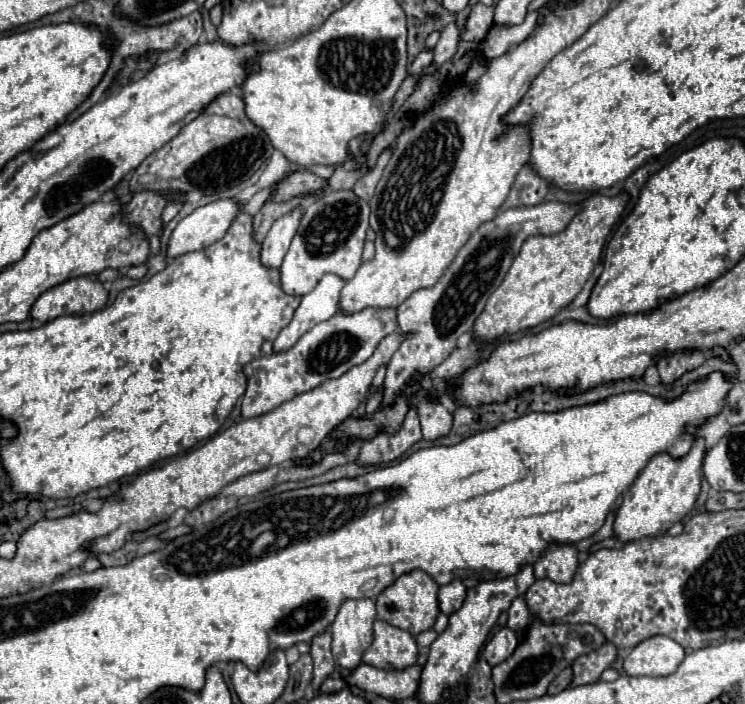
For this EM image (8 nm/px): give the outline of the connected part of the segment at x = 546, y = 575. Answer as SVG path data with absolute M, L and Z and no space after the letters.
M550 543L540 559L534 561L536 579L552 579L556 583L570 583L578 567L578 551L570 543Z

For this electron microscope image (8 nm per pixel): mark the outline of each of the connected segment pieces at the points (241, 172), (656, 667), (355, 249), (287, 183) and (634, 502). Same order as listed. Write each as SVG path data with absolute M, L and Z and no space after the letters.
M224 93L212 101L206 111L188 123L170 143L148 155L132 175L132 191L182 191L198 189L214 195L250 179L274 153L268 135L256 127L244 111L244 99L236 93Z
M656 635L636 645L624 657L624 671L628 675L664 677L676 671L684 659L684 649L670 637Z
M326 191L322 193L302 217L296 237L280 267L282 289L288 295L310 293L324 273L336 273L342 279L352 279L362 263L362 249L366 231L370 227L370 205L356 197L354 191Z
M296 171L292 175L288 175L284 181L278 183L276 187L276 193L272 195L274 201L286 201L294 195L308 195L316 189L324 189L326 187L326 181L316 177L314 173L308 173L308 171Z
M696 437L692 449L684 457L672 457L670 453L654 455L648 465L640 471L632 487L622 495L616 511L614 531L622 541L636 541L642 537L656 537L670 529L670 525L682 521L694 507L702 483L702 461L704 461L704 437Z

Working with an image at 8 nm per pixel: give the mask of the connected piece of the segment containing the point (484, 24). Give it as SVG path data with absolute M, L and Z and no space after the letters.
M478 1L470 11L470 17L466 23L466 33L462 35L462 39L480 43L486 37L488 29L492 27L492 13L494 13L492 7L486 7Z

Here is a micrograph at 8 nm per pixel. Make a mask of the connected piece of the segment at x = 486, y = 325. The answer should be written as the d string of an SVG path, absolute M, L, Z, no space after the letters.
M620 191L614 197L594 193L580 203L580 211L572 217L564 231L548 237L528 237L502 285L490 295L484 313L476 319L474 337L492 341L500 335L518 333L552 319L562 307L570 305L596 269L606 237L624 213L628 199L630 195L626 191Z

